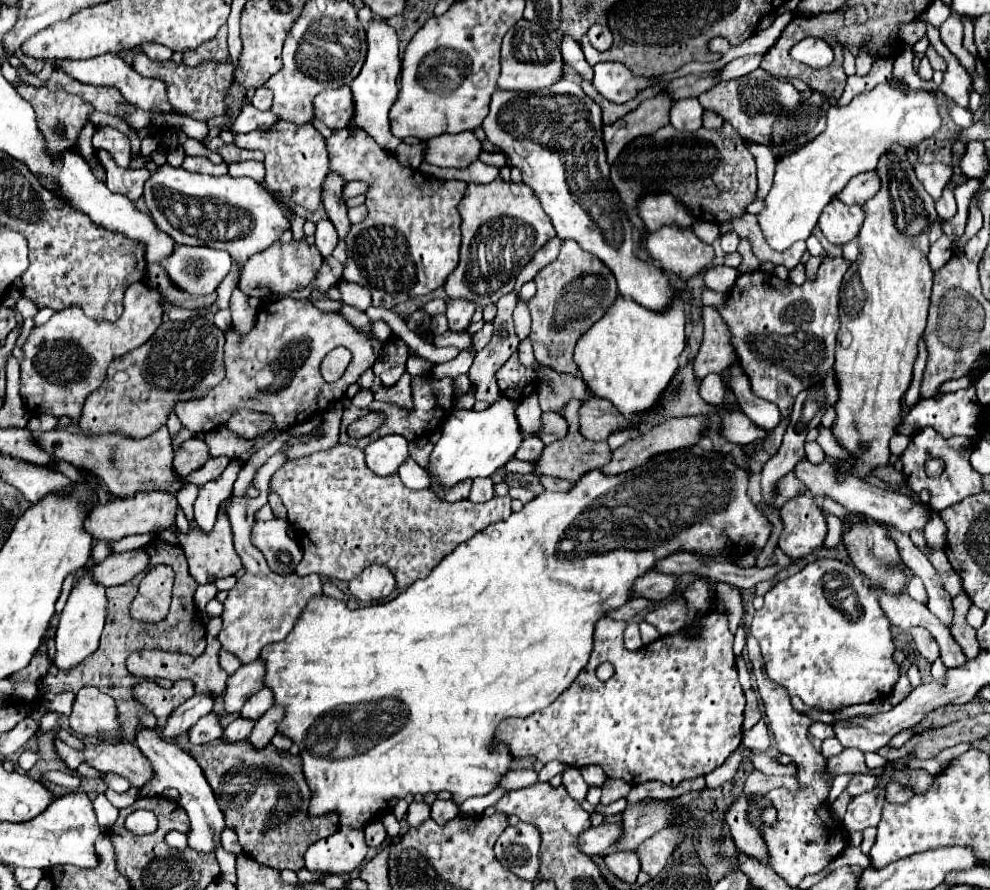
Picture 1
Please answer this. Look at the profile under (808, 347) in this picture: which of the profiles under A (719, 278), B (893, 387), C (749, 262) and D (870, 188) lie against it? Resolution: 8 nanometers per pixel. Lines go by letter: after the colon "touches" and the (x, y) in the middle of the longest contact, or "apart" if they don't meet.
A: touches (733, 283)
B: touches (839, 315)
C: touches (749, 272)
D: apart

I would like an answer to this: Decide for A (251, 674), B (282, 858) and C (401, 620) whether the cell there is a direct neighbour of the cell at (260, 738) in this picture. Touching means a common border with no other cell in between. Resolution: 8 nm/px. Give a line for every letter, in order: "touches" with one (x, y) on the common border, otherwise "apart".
A: apart
B: touches (255, 748)
C: touches (282, 716)

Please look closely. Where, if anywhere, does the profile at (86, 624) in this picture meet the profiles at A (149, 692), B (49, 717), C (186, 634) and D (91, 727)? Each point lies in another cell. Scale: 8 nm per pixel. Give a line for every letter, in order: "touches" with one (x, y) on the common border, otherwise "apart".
A: apart
B: apart
C: touches (98, 642)
D: apart

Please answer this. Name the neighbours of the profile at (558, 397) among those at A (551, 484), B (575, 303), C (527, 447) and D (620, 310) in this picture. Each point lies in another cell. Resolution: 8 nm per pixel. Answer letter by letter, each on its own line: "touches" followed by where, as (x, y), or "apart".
A: apart
B: touches (559, 373)
C: apart
D: touches (585, 383)

